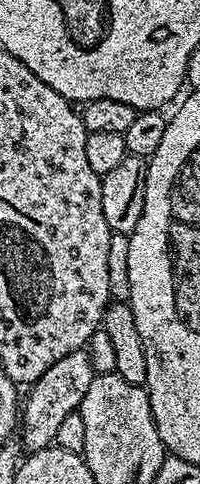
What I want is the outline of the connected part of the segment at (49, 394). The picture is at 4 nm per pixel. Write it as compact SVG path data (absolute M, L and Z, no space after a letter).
M79 348L58 358L58 362L54 362L54 366L50 366L50 370L42 374L42 378L32 383L27 389L28 397L25 400L23 397L22 409L18 414L18 440L29 453L55 445L62 421L79 409L82 398L86 398L86 390L90 390L90 382L97 374L92 369L87 351Z

